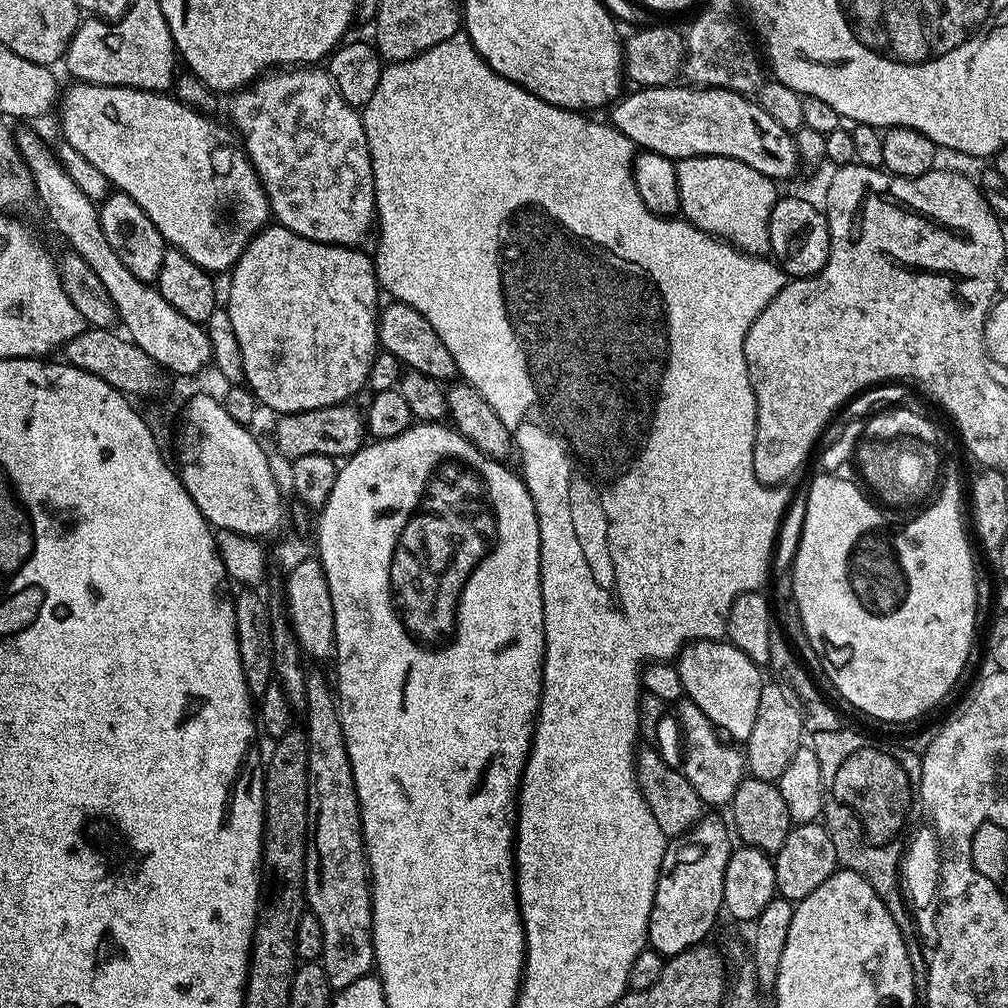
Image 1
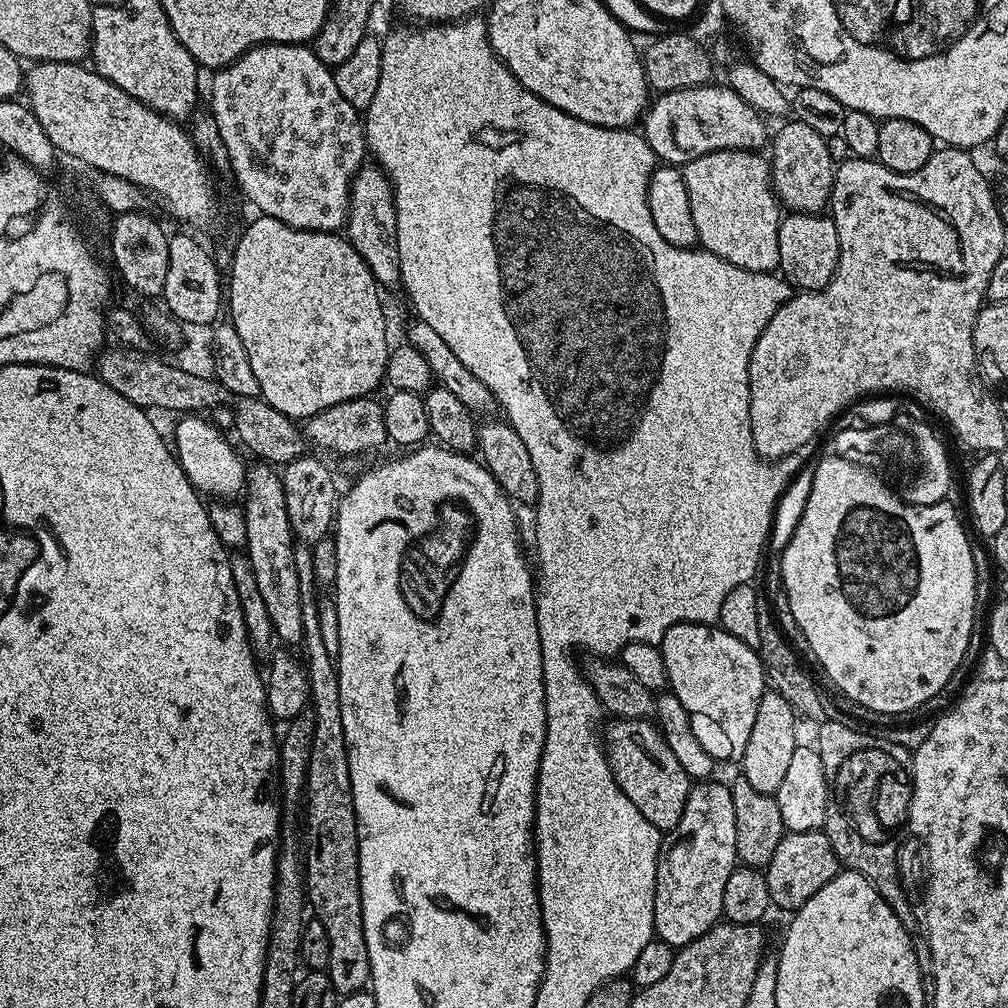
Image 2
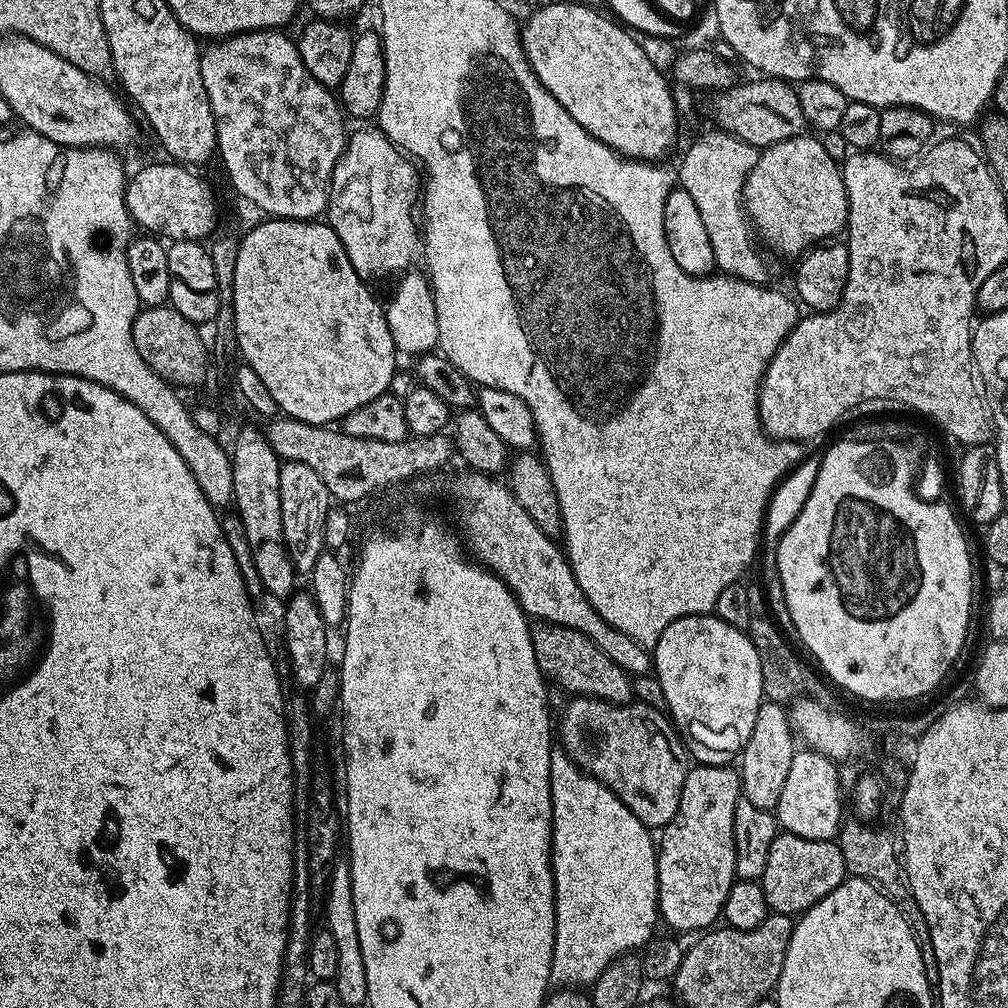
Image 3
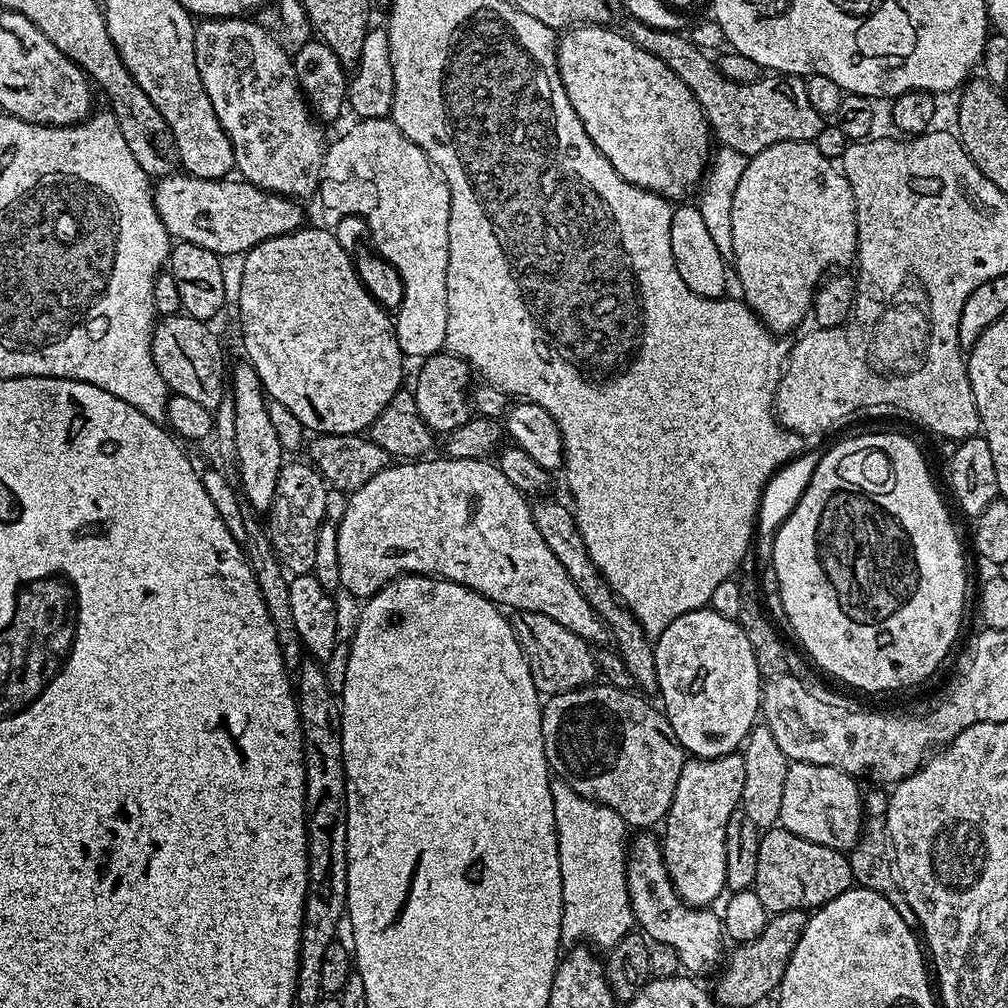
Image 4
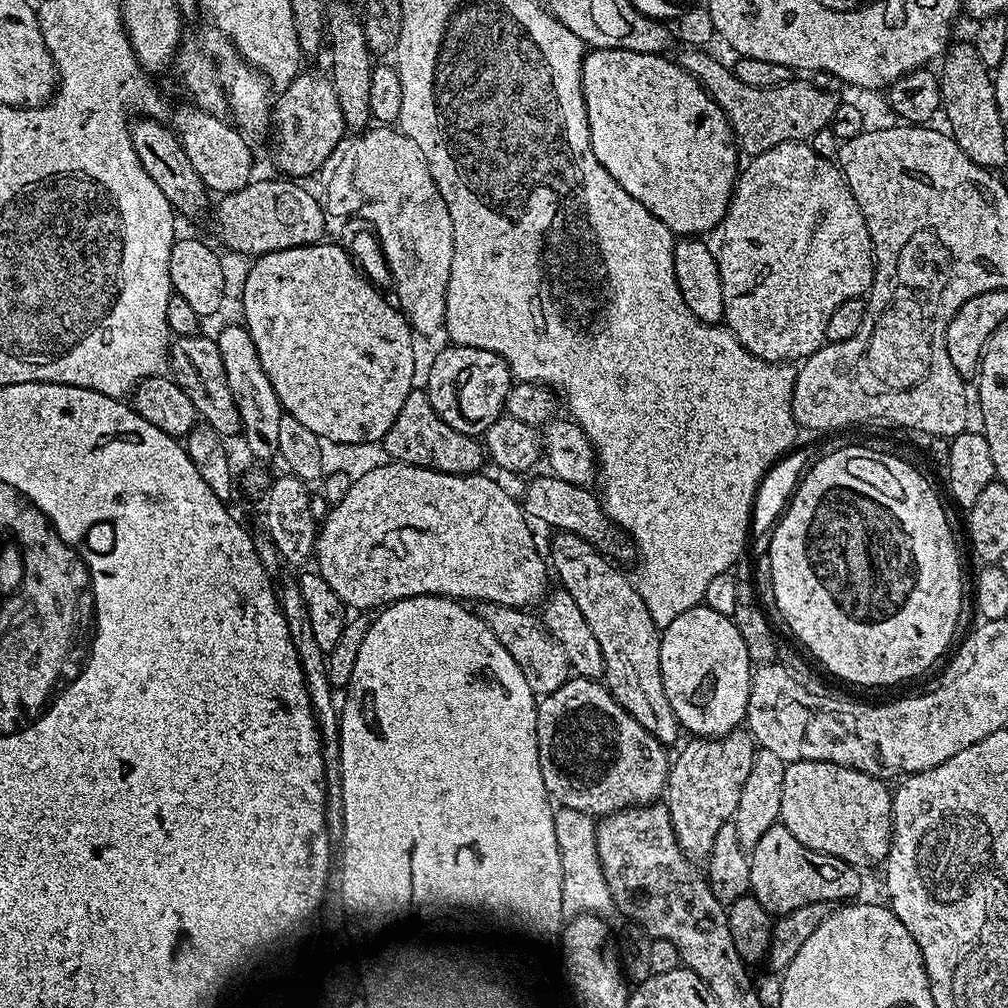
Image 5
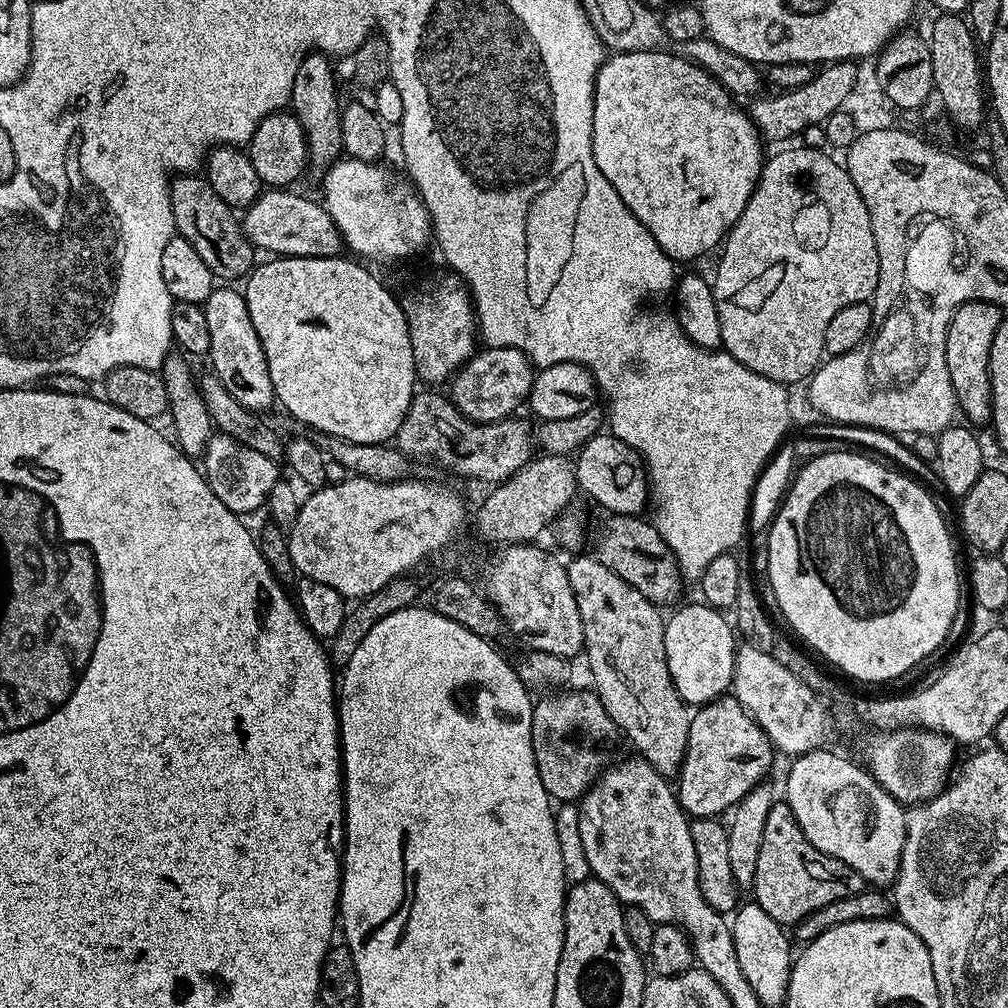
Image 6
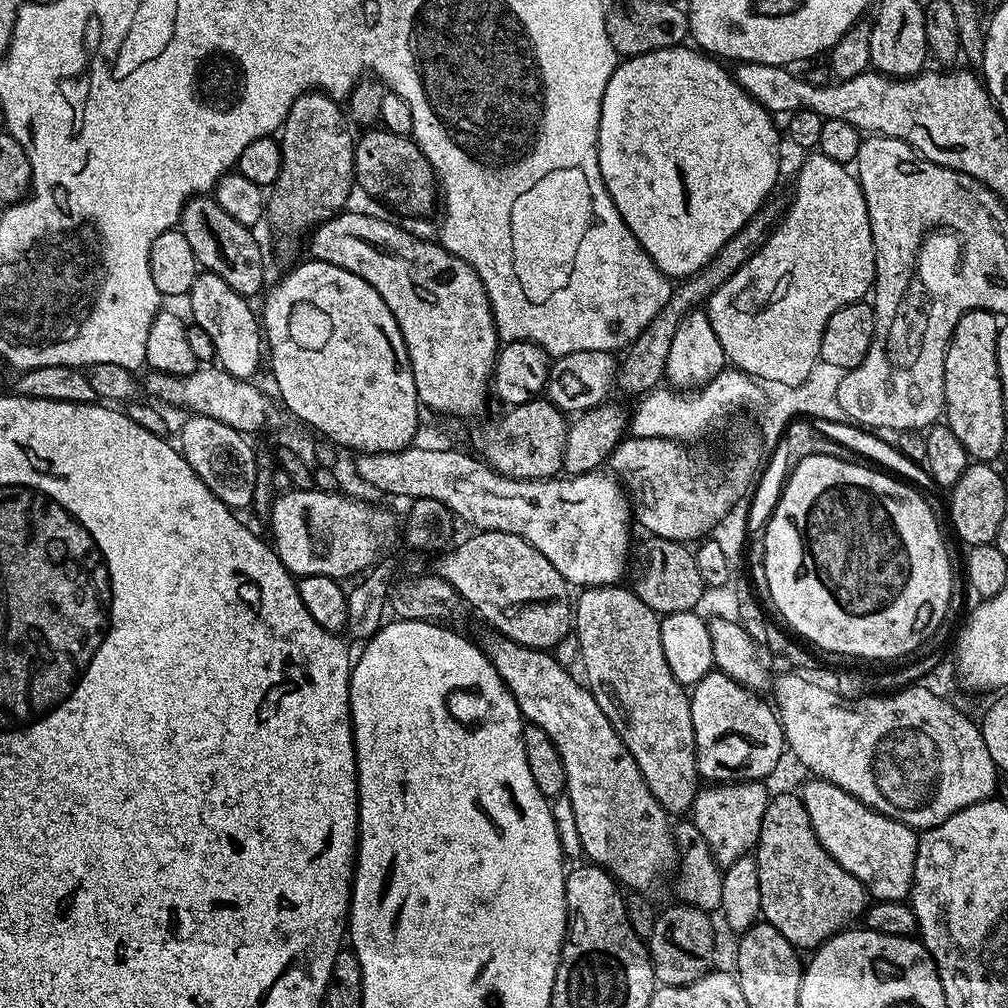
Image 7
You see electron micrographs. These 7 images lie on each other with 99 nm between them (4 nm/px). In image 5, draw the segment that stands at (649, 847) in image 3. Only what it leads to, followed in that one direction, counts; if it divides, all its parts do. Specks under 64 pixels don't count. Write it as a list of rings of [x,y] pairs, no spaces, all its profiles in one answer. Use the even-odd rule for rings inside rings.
[[[560,808],[554,818],[554,834],[558,834],[558,854],[562,858],[562,910],[566,914],[613,911],[610,886],[606,884],[604,867],[596,845],[597,821],[587,812],[574,808]]]

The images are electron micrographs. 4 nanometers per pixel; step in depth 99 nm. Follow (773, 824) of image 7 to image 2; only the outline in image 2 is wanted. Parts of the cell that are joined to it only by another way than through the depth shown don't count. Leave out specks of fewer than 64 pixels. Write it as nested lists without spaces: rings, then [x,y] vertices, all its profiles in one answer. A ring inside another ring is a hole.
[[[823,830],[814,832],[785,831],[782,842],[778,842],[778,850],[774,850],[774,858],[770,858],[766,875],[768,878],[768,893],[775,907],[795,910],[801,908],[826,882],[835,878],[842,865],[835,856],[827,834]]]

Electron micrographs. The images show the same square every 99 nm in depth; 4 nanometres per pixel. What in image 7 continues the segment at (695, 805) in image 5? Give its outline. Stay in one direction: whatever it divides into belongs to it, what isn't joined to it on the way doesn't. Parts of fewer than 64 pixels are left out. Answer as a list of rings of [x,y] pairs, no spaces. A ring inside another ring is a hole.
[[[713,670],[707,672],[697,684],[691,685],[690,688],[690,714],[694,722],[694,742],[696,743],[696,769],[700,775],[701,781],[711,782],[713,785],[730,784],[736,781],[767,781],[767,776],[775,770],[783,758],[786,756],[786,745],[784,743],[784,727],[780,725],[780,717],[773,705],[763,700],[763,695],[757,694],[753,689],[747,688],[745,684],[740,684],[737,680],[731,680],[725,672]]]

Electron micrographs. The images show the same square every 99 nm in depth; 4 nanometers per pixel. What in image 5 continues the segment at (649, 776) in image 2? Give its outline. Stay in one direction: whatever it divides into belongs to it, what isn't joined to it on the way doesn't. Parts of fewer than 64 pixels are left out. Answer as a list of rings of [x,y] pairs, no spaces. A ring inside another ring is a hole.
[[[573,675],[558,690],[543,697],[536,706],[536,737],[542,782],[546,782],[548,795],[560,808],[574,808],[599,818],[619,808],[659,801],[665,791],[670,767],[669,749],[654,738],[642,722],[635,720],[600,680]]]

